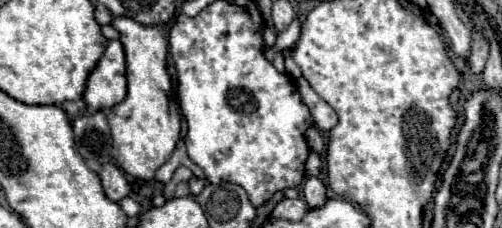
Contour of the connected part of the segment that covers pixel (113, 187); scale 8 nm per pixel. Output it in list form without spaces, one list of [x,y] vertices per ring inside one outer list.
[[[105,164],[101,170],[99,170],[99,178],[101,178],[101,184],[103,184],[103,190],[107,194],[109,200],[113,202],[119,202],[121,198],[125,198],[129,194],[129,186],[127,186],[127,180],[123,176],[123,172],[115,166],[115,164]]]

